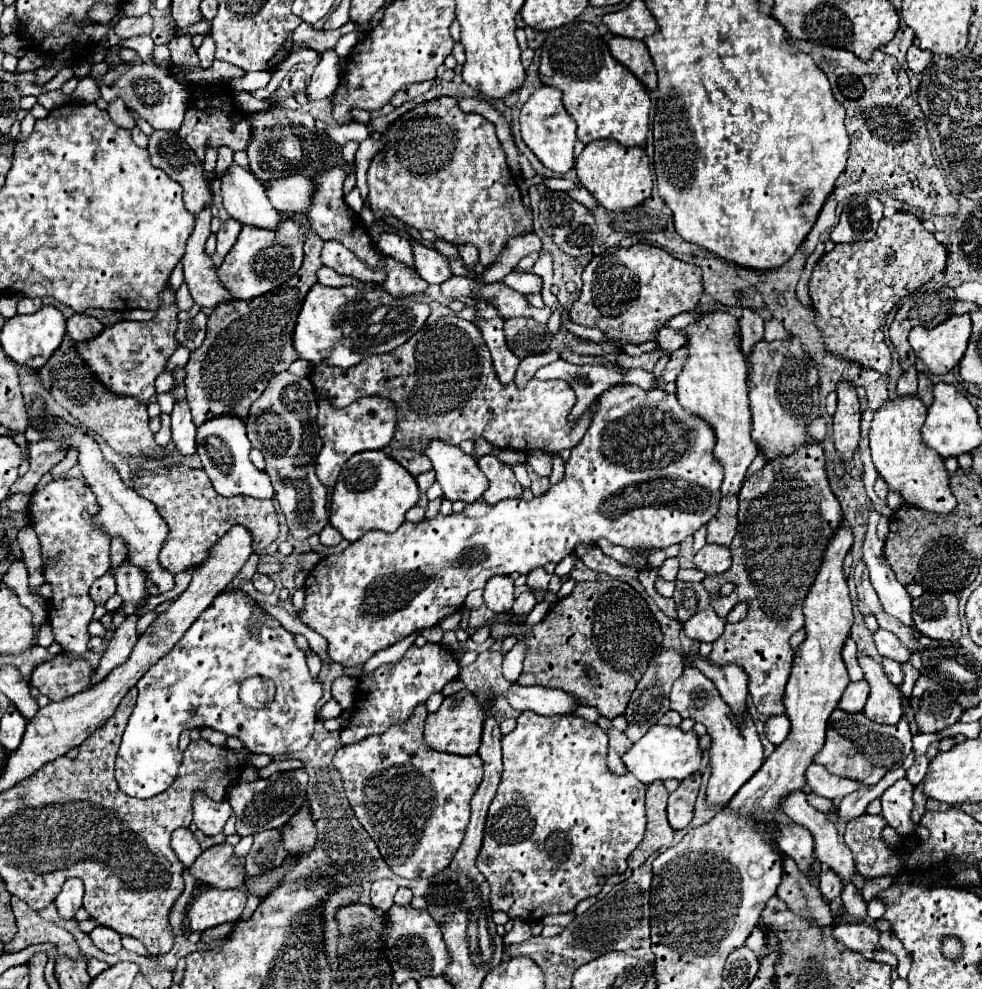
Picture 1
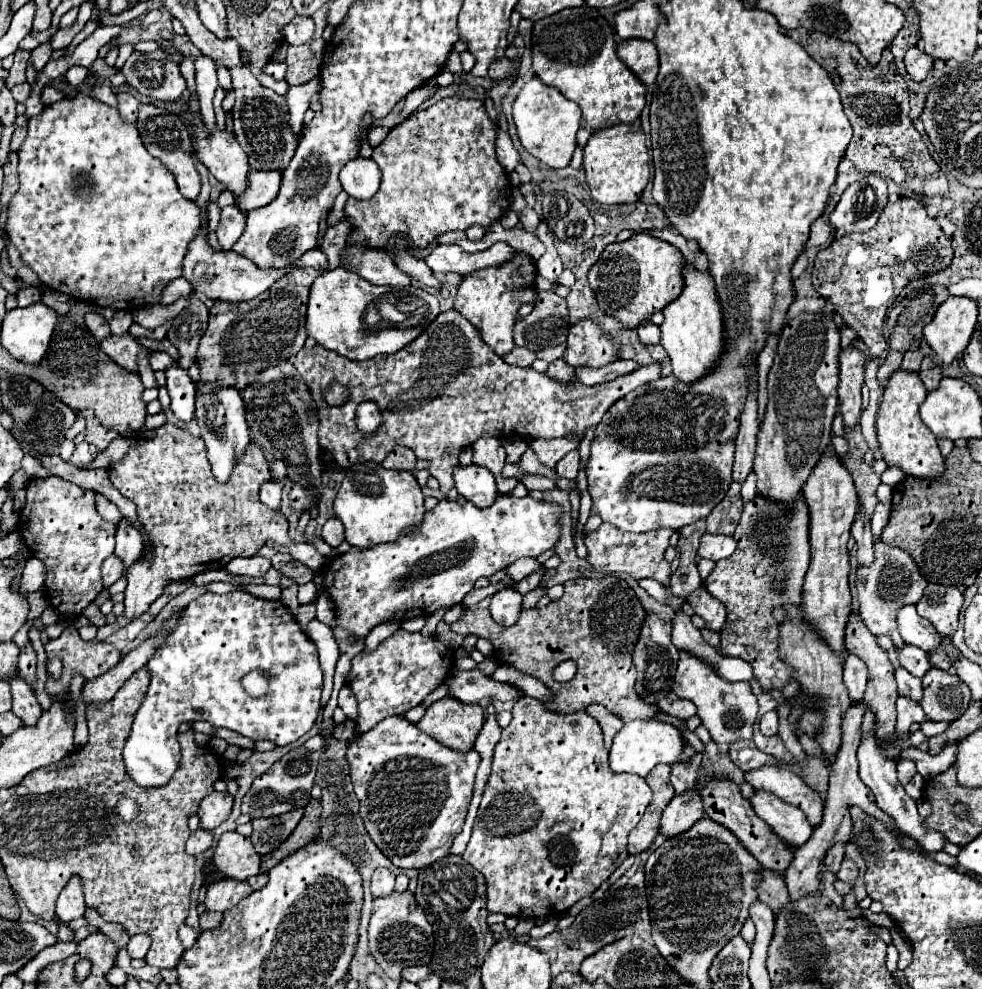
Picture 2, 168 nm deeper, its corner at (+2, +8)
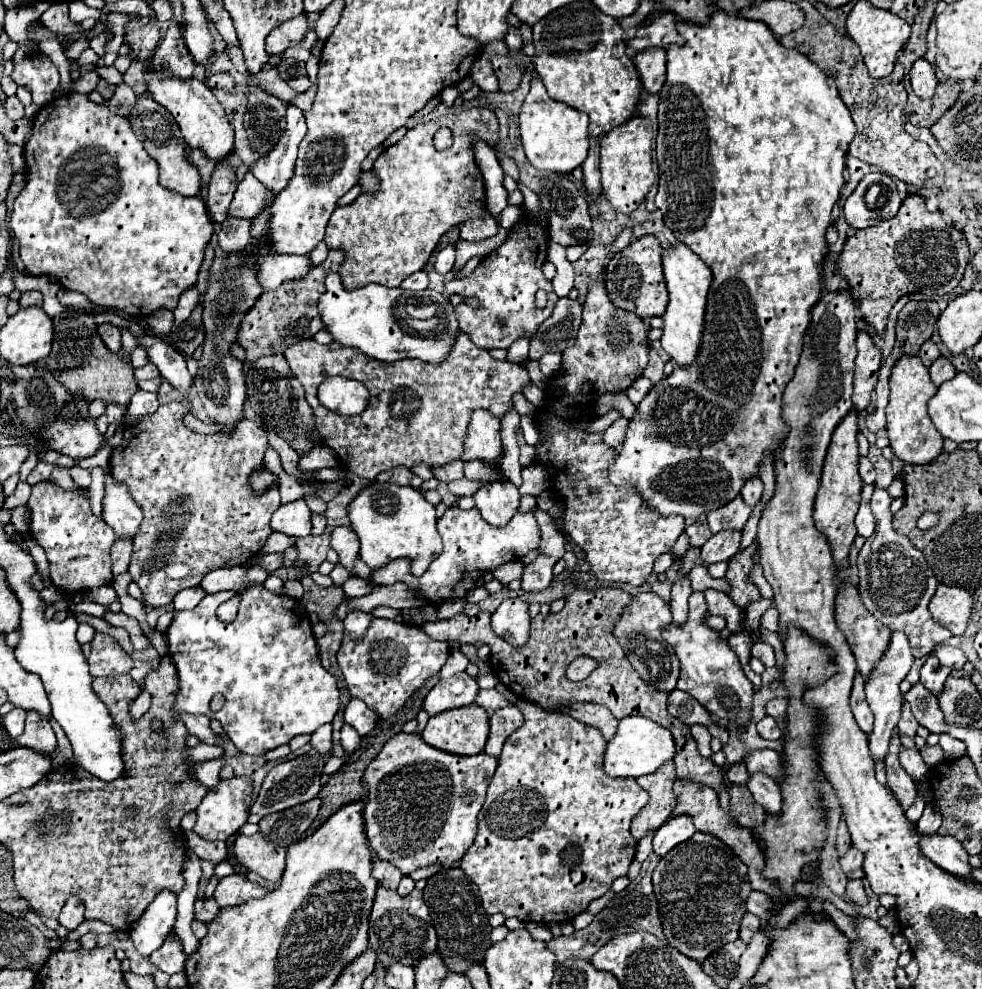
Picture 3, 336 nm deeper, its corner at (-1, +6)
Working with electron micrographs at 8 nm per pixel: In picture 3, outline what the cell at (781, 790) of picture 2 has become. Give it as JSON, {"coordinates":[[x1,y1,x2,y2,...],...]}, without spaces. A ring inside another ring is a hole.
{"coordinates":[[754,750,744,756,744,764,750,774,764,772,776,782,782,780,782,758,776,750]]}

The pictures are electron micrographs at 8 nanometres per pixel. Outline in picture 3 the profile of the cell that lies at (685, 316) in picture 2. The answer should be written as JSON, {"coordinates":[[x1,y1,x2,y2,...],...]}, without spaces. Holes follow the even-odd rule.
{"coordinates":[[676,242,668,250,664,250,662,256,662,270,664,280,668,288,668,306,662,316,664,320,664,334,660,338,662,348,672,356,672,360,678,366,688,366,698,354,700,346,700,330,704,328,704,306,706,306,706,294,712,282,712,272,708,266,682,242]]}

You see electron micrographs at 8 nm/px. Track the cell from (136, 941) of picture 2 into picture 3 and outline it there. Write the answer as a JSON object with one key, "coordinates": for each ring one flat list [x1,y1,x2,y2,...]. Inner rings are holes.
{"coordinates":[[162,890,130,928,130,938,136,950,144,956,158,950,172,932,176,916,176,894,172,890]]}

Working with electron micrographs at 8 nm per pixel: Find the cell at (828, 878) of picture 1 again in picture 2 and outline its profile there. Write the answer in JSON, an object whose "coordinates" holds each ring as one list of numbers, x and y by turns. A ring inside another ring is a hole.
{"coordinates":[[835,844,835,846,827,852,823,864,825,864,825,868,827,868,829,872,835,874,835,872,841,868,841,862,843,862,843,844]]}

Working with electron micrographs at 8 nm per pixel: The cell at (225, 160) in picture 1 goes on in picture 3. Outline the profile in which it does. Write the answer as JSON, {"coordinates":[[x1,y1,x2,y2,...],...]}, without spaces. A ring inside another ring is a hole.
{"coordinates":[[300,14,298,18,292,18,284,24,280,24,278,28,274,28,268,38,266,38,266,52,272,56,272,54,280,54,284,52,286,48,294,46,296,42,300,42,306,34,306,16]]}

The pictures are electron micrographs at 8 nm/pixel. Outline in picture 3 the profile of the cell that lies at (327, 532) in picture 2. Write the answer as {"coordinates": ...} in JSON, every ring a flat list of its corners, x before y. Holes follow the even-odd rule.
{"coordinates":[[338,526,334,528,330,542,332,542,332,548,340,556,340,564,350,572,350,576,354,576,354,560,358,558,358,552,360,552,360,542,354,530]]}

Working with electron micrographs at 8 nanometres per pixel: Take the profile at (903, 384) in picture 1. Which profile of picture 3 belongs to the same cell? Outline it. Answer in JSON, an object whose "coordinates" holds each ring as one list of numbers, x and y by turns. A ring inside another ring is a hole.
{"coordinates":[[926,340,926,342,924,342,924,346,920,348,918,356,922,358,924,366,930,366,936,358,940,358,940,350,938,350,938,346,934,344,934,340]]}

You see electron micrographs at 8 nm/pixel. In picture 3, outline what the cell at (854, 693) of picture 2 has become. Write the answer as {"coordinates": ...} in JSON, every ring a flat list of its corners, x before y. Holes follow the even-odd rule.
{"coordinates":[[860,672,854,678,854,688,852,688,852,696,850,696,850,708,852,708,852,714,854,714,860,730,870,734,872,726,874,726,874,714,872,714,868,702,866,702,866,696,864,696,864,678,860,676]]}

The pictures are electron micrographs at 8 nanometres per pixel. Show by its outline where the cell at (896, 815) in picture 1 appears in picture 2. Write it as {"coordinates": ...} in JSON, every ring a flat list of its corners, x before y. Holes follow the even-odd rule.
{"coordinates":[[899,760,897,762,897,780,901,786,905,786,913,778,915,772,917,770,915,770,915,764,911,760]]}

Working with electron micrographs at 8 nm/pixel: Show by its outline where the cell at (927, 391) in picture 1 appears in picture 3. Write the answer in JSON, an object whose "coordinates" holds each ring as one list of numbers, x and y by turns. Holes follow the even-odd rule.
{"coordinates":[[938,358,932,366,930,366,930,376,932,376,932,382,936,384,936,386,940,386,942,382,946,382,946,380,950,380,950,378,954,378,956,376,956,368,952,366,952,362,948,360,948,358]]}

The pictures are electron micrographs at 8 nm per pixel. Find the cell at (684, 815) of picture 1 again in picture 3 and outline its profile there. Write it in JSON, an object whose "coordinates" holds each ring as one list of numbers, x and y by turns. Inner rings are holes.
{"coordinates":[[684,814,680,818,672,818,666,824,662,824,656,830,654,836,654,852,658,858,664,858,674,846,678,846,680,842,688,840,694,836,694,826,692,826,692,818,684,818]]}

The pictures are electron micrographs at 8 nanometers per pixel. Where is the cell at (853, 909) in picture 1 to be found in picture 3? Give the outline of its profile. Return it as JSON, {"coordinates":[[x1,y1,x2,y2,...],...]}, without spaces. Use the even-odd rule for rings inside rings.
{"coordinates":[[850,848,842,858,840,858,840,866,842,866,842,870,844,872,852,872,852,870,858,870,858,868,862,868,862,854,860,854,860,850,856,850,856,848]]}

